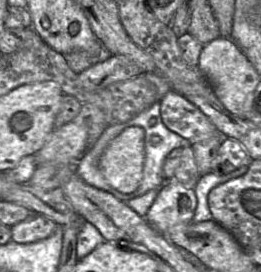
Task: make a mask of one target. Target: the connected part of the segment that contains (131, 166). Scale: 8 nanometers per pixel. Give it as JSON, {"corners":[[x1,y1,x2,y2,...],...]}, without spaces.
{"corners":[[127,127,108,144,100,158,103,177,121,193,134,192,141,182,145,159,144,136,142,127]]}

